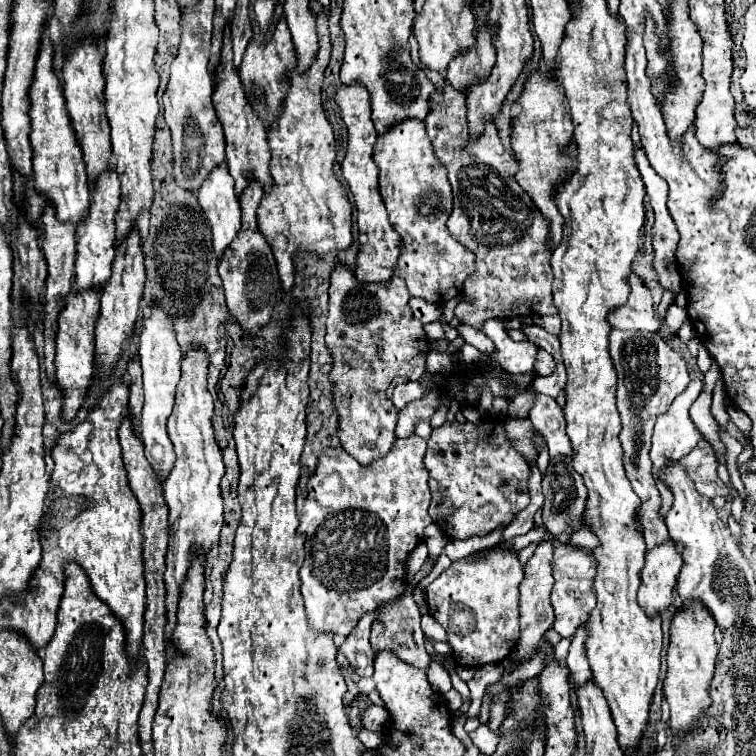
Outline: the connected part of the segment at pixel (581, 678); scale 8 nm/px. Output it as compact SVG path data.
M583 624L583 626L579 626L579 630L573 636L571 648L569 648L569 656L567 656L567 666L569 666L571 678L573 678L575 690L585 686L591 680L591 670L589 670L587 658L585 658L587 638L589 638L589 632L587 632L587 626Z

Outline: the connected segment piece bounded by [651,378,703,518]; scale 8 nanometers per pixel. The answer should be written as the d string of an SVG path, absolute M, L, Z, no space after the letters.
M695 378L675 400L673 404L669 406L669 410L665 414L661 414L655 422L655 432L653 432L653 446L651 446L651 460L653 460L653 470L651 470L651 476L657 484L657 490L659 490L659 496L661 496L661 508L659 508L659 518L665 518L667 510L671 508L671 502L673 502L673 492L667 488L667 484L663 482L663 470L665 466L669 464L677 464L685 454L689 454L697 442L703 438L701 430L695 426L695 422L691 420L689 416L689 408L691 404L697 400L699 392L703 388L703 382L699 378Z

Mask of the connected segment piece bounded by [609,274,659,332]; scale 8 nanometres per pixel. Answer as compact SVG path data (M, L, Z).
M633 274L629 278L631 294L625 306L613 310L609 314L611 326L617 330L645 330L645 332L657 332L659 330L659 320L655 316L651 292L645 286L645 282Z

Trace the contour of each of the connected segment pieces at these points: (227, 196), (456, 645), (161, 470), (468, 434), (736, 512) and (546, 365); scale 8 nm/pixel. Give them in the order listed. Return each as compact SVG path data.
M227 164L219 166L219 170L215 170L207 182L203 182L197 198L211 226L213 252L217 260L221 260L223 252L231 246L241 228L241 206L235 198L233 178L227 174Z
M489 548L483 560L463 558L441 572L427 588L431 616L445 628L455 662L469 668L503 662L519 640L519 584L523 566L515 552Z
M153 308L151 316L145 318L145 328L141 332L141 346L139 346L139 362L143 368L143 390L145 390L145 406L139 424L139 436L145 446L145 458L153 468L159 482L167 480L175 464L175 450L173 442L167 434L167 418L173 410L175 402L175 386L181 376L181 350L175 340L175 330L171 318L161 308Z
M497 414L481 416L479 424L445 422L433 430L427 440L425 466L433 494L429 516L449 538L467 540L471 536L485 536L509 524L515 514L529 504L529 466L525 458L509 446Z
M729 482L729 488L731 488L731 498L733 498L731 513L735 520L739 523L741 521L742 511L744 508L743 499L739 498L739 494L735 492L735 488L731 486L731 482Z
M539 350L537 360L535 360L535 372L539 376L549 376L555 368L557 368L557 364L555 364L553 356L549 352L545 352L545 350Z

